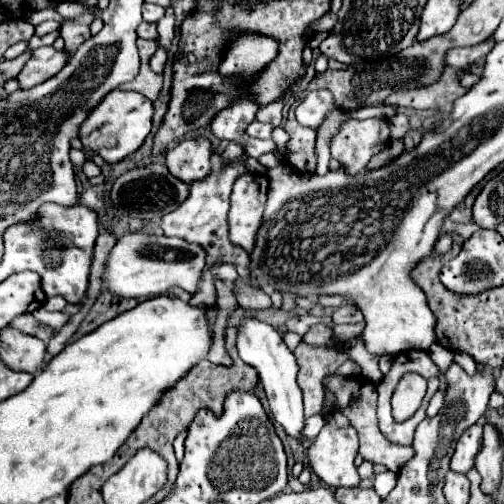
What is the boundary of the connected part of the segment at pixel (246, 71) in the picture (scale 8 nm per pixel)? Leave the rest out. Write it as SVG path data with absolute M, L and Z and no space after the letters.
M243 34L231 42L231 48L227 48L227 52L223 52L219 68L225 76L241 76L249 80L251 76L255 76L255 72L261 72L275 56L275 40L267 36Z

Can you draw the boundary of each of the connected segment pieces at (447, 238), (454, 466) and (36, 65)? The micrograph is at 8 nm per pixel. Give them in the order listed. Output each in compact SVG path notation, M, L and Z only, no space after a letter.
M445 232L445 234L439 236L439 240L437 240L433 252L435 252L435 254L445 254L445 252L451 250L451 246L453 246L453 236L451 236L449 232Z
M475 424L475 428L469 428L457 442L455 454L451 458L451 470L465 474L467 470L471 470L471 466L475 466L475 456L481 450L481 436L483 436L483 428L479 424Z
M53 46L33 50L31 58L27 60L27 64L23 66L23 70L17 76L17 80L21 84L21 90L33 88L37 84L43 84L45 80L55 76L63 68L65 62L67 62L65 50L59 52Z

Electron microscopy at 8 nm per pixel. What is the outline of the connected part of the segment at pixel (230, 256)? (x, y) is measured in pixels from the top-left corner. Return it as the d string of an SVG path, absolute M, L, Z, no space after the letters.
M235 160L231 164L223 164L217 170L211 170L211 174L199 182L193 182L189 188L189 196L187 200L173 212L165 214L161 220L161 230L165 236L177 236L183 238L187 242L199 242L207 248L207 264L213 266L217 262L231 262L237 266L239 274L243 280L251 278L249 272L249 264L251 260L247 252L243 252L243 248L235 248L235 244L231 244L227 240L227 212L229 212L229 194L233 188L233 182L245 174L245 166L241 164L241 160Z

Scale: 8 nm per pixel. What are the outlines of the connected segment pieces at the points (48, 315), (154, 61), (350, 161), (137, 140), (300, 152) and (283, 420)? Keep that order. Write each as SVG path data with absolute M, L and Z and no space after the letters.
M45 308L35 310L33 316L35 316L41 324L45 324L45 326L49 326L49 328L53 328L53 330L61 330L61 328L69 322L69 318L71 318L71 316L65 314L65 312L47 312Z
M157 46L157 52L151 56L151 68L161 74L165 68L165 62L167 62L167 50L163 46Z
M349 118L331 138L331 158L339 160L347 174L359 174L365 170L367 162L387 146L389 146L387 120Z
M111 90L97 106L89 112L85 122L79 126L79 140L85 148L99 154L105 162L115 164L135 152L145 136L151 132L151 116L153 116L153 104L145 96L139 96L139 92L133 90Z
M293 108L289 110L287 122L283 124L285 132L289 134L289 142L285 146L285 164L289 164L297 172L315 172L317 154L315 154L315 140L317 134L309 128L303 128L293 114Z
M243 318L239 324L239 334L237 334L237 352L243 358L243 362L247 362L249 366L253 366L259 372L259 382L267 394L269 400L269 408L273 418L285 428L287 436L295 438L295 440L303 440L303 428L305 428L305 416L303 416L303 400L301 400L301 388L297 386L297 360L295 356L289 352L289 348L285 346L281 334L271 326L265 324L257 318Z

